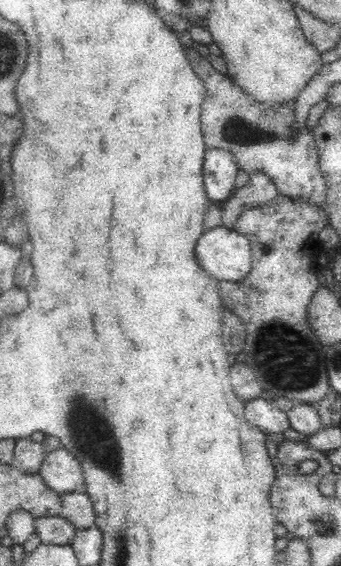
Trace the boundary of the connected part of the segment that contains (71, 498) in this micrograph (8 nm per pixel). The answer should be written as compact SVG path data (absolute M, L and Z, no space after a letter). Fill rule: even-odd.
M74 489L72 493L62 493L60 503L62 503L60 515L70 525L78 527L78 531L96 525L96 509L86 489Z

